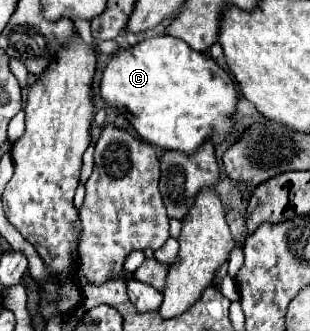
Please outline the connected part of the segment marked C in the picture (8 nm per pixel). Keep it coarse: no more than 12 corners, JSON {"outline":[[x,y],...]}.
{"outline":[[183,39],[121,47],[101,97],[193,153],[233,127],[229,73]]}

